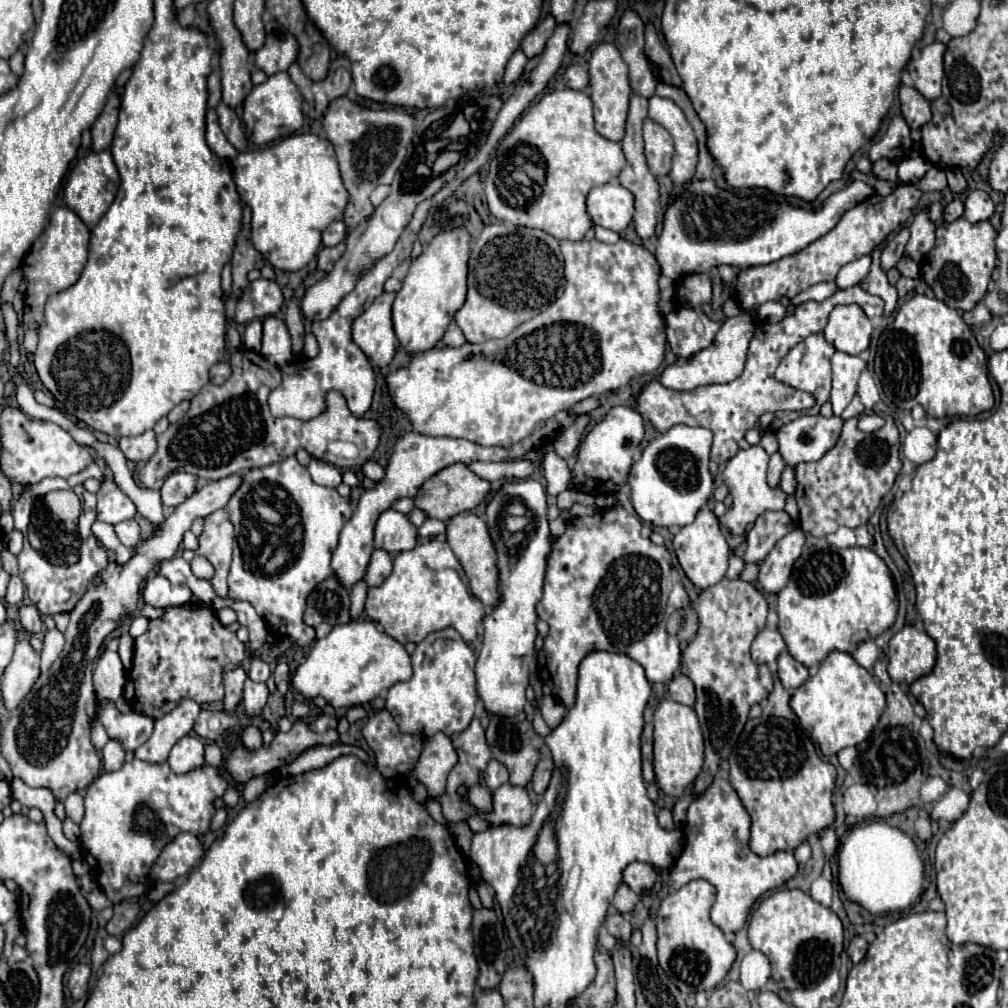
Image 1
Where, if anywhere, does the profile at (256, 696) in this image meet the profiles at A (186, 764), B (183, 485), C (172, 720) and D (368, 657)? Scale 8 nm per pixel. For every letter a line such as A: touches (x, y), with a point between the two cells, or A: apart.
A: apart
B: apart
C: apart
D: apart

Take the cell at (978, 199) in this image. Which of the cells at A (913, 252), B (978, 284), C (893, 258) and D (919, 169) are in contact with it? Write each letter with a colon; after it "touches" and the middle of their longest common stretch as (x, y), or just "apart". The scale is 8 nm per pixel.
A: apart
B: touches (973, 222)
C: apart
D: apart

